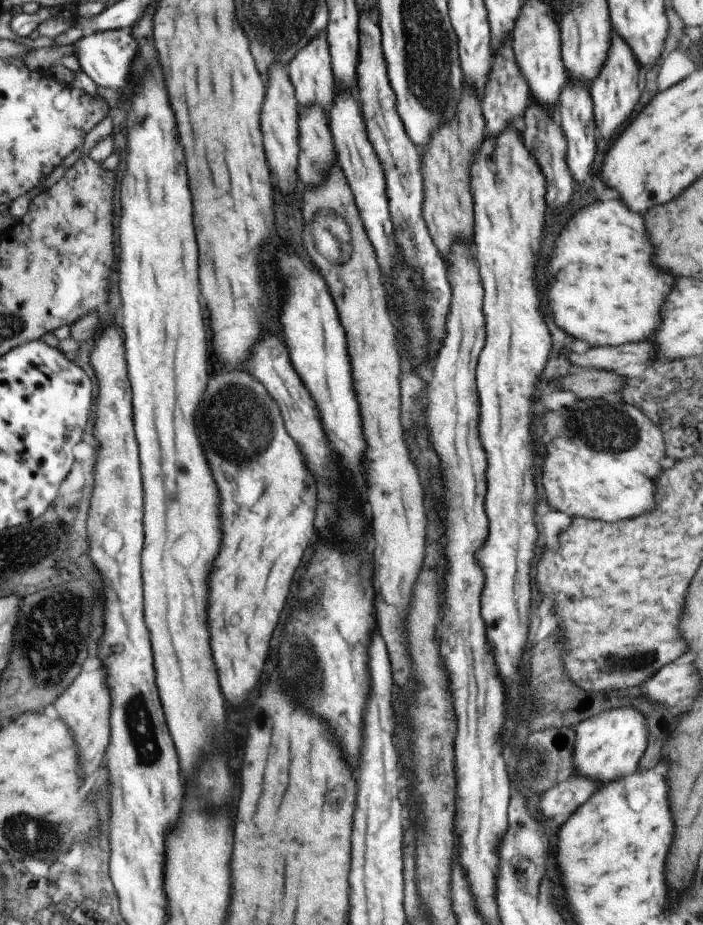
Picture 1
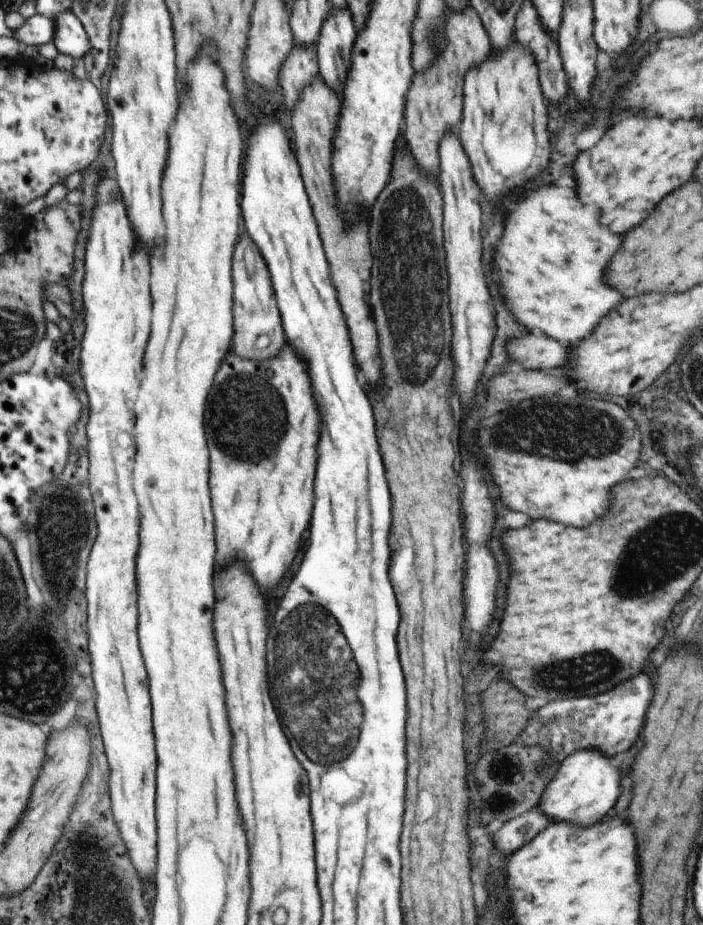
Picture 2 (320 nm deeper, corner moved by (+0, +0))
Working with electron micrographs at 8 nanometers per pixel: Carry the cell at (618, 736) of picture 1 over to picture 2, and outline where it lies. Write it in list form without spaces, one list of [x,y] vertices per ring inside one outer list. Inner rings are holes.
[[[582,749],[567,756],[546,785],[536,808],[552,822],[567,822],[579,827],[589,827],[604,820],[620,796],[621,770],[610,762],[612,759],[592,749]]]

